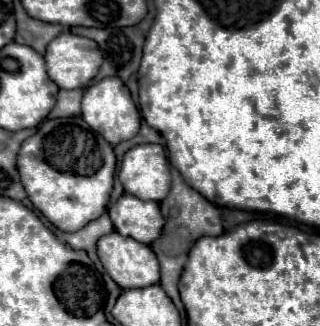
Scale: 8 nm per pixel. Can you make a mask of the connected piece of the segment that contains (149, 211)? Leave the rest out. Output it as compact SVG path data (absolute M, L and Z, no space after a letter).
M122 194L116 204L108 208L116 232L132 236L142 244L152 244L164 226L158 202L144 202L132 194Z

